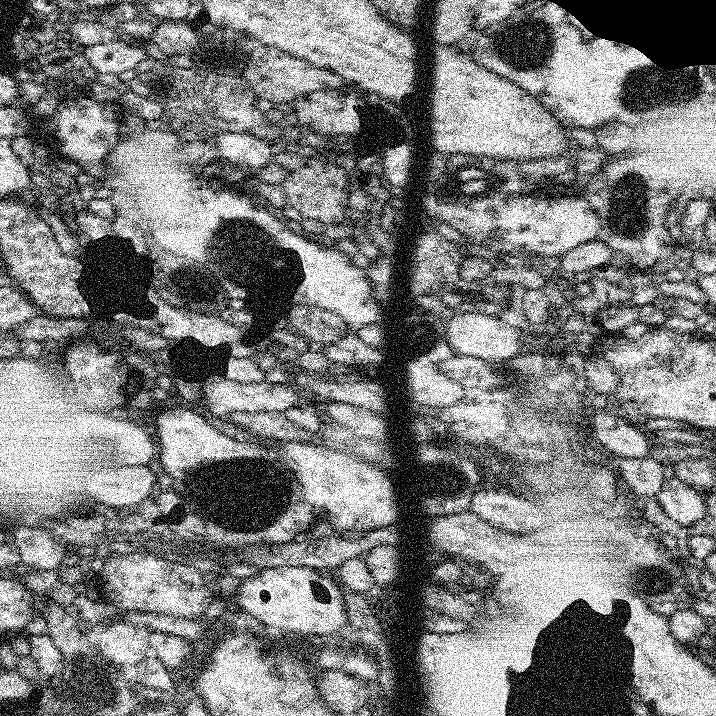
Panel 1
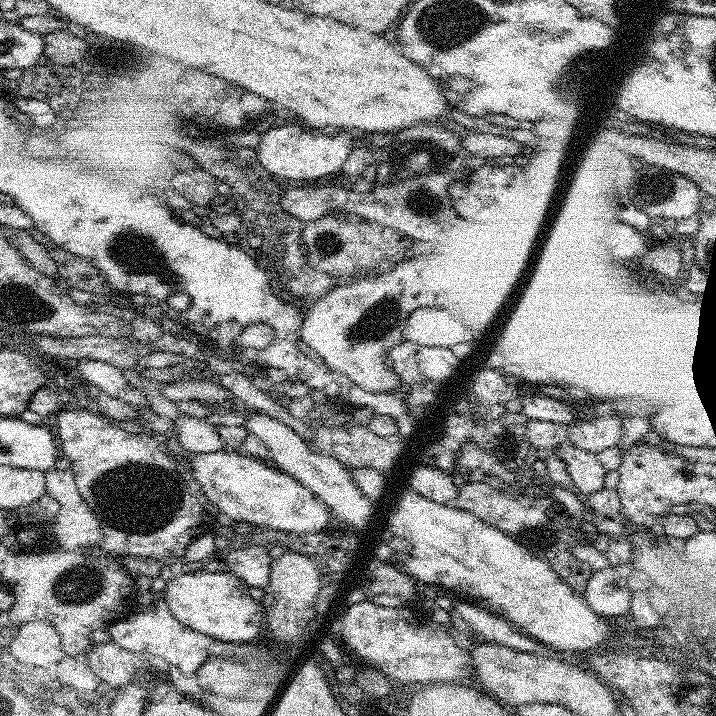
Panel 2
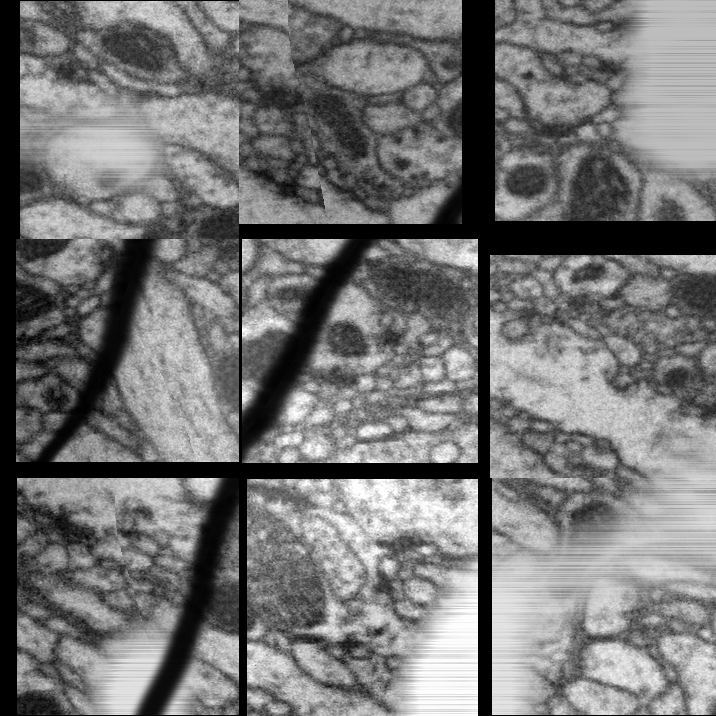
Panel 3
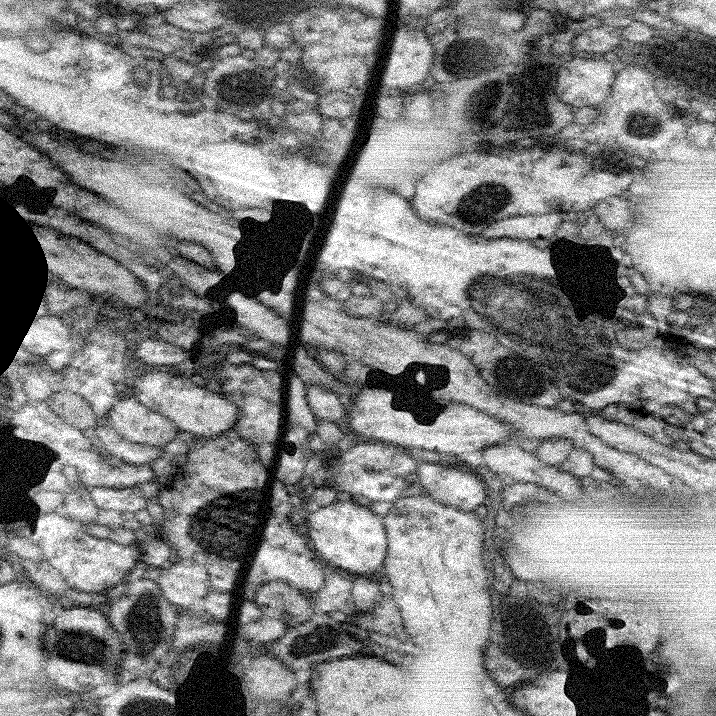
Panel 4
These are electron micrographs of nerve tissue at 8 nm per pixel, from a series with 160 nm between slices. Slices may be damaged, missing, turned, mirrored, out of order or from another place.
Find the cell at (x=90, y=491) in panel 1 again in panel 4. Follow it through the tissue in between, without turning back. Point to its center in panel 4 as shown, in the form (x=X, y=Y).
(x=136, y=424)

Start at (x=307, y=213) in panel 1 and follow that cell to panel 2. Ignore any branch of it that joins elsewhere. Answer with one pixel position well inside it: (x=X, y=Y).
(x=197, y=186)

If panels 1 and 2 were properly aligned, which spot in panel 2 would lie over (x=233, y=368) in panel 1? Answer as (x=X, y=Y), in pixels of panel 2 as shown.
(x=120, y=364)

